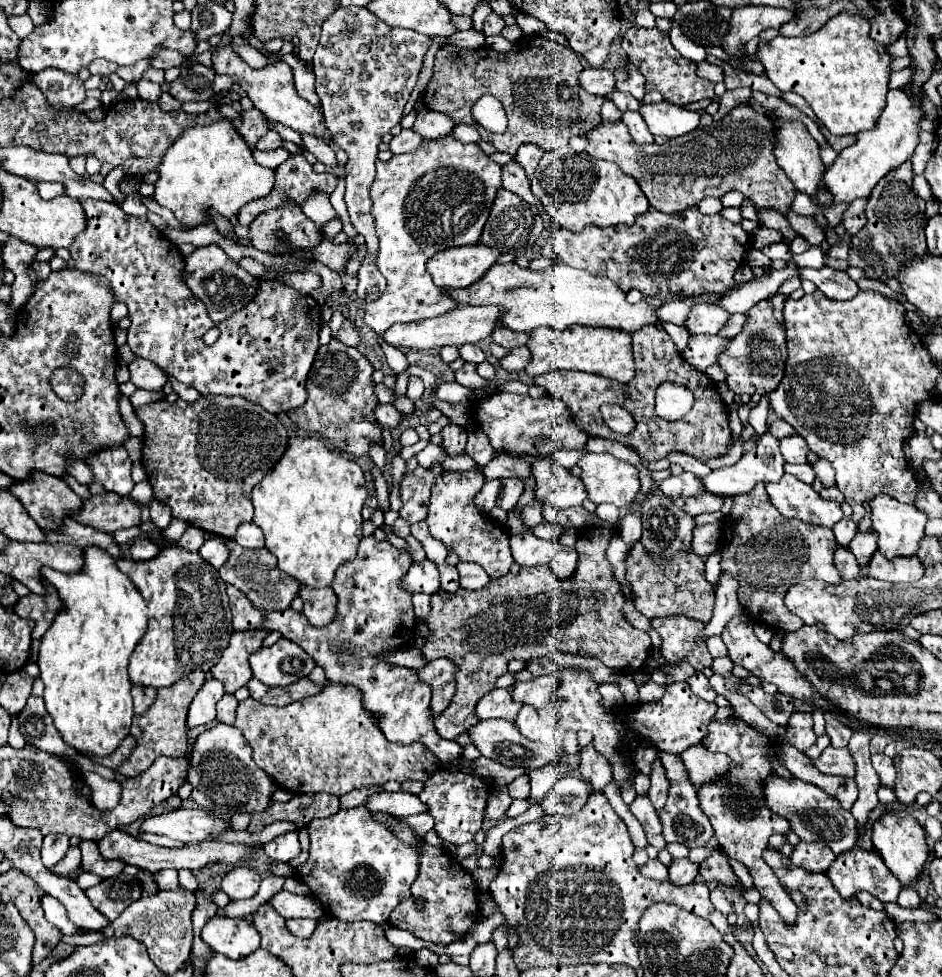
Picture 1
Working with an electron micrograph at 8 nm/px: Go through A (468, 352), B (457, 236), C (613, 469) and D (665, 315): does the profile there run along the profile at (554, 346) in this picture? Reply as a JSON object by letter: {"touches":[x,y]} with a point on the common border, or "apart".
{"A":"apart","B":"apart","C":"apart","D":"apart"}

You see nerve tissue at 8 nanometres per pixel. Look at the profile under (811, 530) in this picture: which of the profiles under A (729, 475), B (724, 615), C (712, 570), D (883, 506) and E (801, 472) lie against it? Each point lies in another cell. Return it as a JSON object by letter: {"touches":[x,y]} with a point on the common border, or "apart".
{"A":{"touches":[751,490]},"B":{"touches":[737,583]},"C":{"touches":[720,560]},"D":"apart","E":"apart"}

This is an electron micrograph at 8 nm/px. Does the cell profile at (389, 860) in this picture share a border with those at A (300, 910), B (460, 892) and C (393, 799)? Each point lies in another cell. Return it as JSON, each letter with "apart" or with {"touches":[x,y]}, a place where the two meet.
{"A":{"touches":[318,902]},"B":{"touches":[411,884]},"C":{"touches":[367,809]}}

